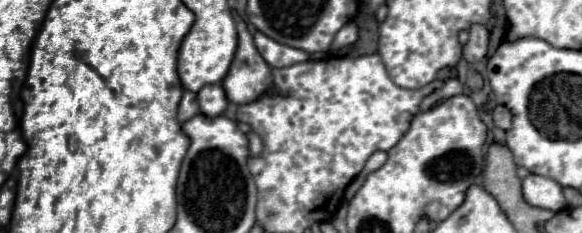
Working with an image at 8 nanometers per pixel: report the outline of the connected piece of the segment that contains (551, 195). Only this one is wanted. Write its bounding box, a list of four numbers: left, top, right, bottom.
[522,175,566,213]

